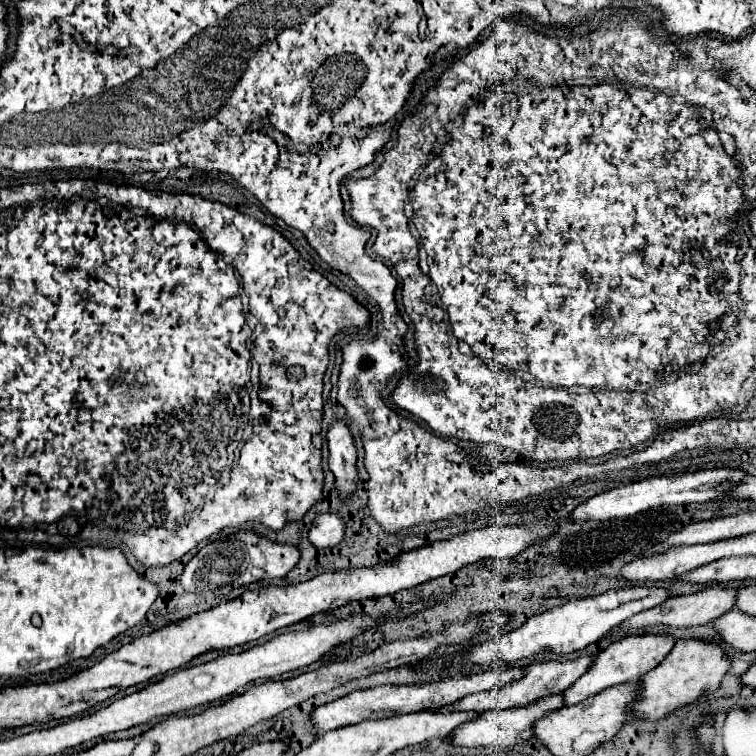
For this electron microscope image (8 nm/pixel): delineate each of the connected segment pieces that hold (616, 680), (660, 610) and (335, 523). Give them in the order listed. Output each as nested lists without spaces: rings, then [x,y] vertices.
[[[643,635],[643,637],[625,637],[617,643],[611,643],[607,649],[595,655],[591,667],[587,673],[583,673],[571,687],[563,691],[563,705],[577,705],[585,701],[587,697],[593,697],[613,685],[621,683],[635,683],[639,681],[647,671],[657,667],[663,657],[671,651],[675,645],[673,637],[657,637],[657,635]]]
[[[707,587],[697,593],[689,595],[679,595],[663,601],[661,605],[647,609],[643,613],[637,613],[633,619],[629,619],[629,629],[645,629],[645,627],[655,627],[655,625],[665,625],[665,627],[693,627],[693,625],[707,625],[715,617],[723,615],[725,611],[733,609],[733,599],[735,599],[735,589],[723,589],[723,587]]]
[[[321,513],[315,517],[309,529],[309,541],[317,549],[329,549],[341,543],[343,539],[343,521],[337,513]]]

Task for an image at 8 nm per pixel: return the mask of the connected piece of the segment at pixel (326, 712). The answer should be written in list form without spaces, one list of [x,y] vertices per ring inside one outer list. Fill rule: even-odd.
[[[487,669],[479,673],[463,675],[463,677],[453,677],[453,679],[443,679],[439,683],[425,683],[425,685],[399,685],[399,687],[373,687],[365,691],[355,691],[349,693],[337,701],[331,701],[327,705],[317,707],[311,713],[311,725],[317,733],[333,731],[345,725],[361,723],[361,721],[377,721],[377,719],[389,719],[395,715],[405,715],[405,713],[417,713],[429,707],[445,707],[449,703],[455,703],[469,693],[481,693],[489,689],[497,689],[501,685],[507,685],[511,681],[517,681],[523,675],[523,669]]]

